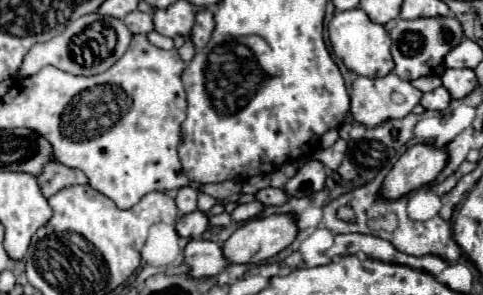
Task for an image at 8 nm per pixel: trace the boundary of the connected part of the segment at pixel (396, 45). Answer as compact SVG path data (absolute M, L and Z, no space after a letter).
M415 18L415 20L397 20L395 28L389 32L393 46L391 56L395 60L395 74L403 80L413 80L427 74L441 74L445 70L445 54L461 42L463 32L455 18Z

